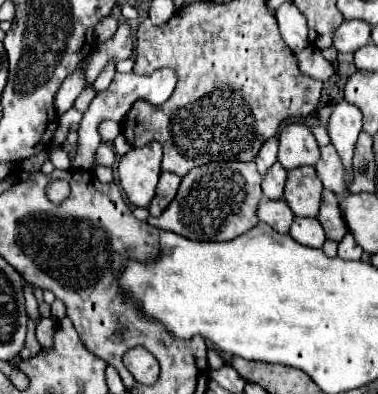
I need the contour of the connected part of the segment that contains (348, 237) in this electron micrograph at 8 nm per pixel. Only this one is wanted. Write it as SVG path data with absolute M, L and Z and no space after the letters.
M346 233L344 239L338 243L338 257L340 259L360 259L360 255L362 255L362 247L358 247L352 233Z

